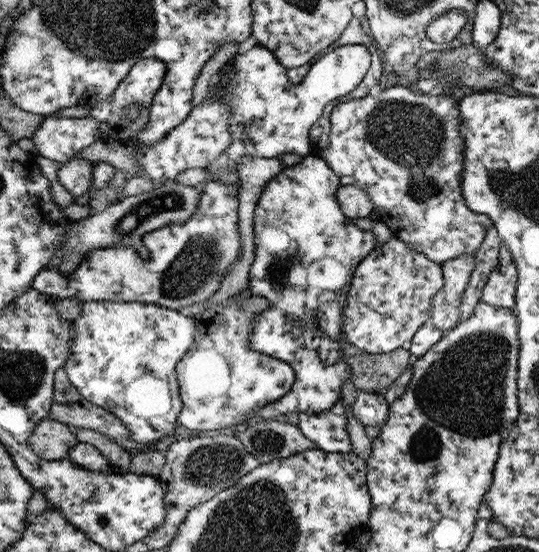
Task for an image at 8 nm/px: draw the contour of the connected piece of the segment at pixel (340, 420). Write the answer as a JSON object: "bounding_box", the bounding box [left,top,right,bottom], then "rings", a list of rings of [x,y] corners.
{"bounding_box":[298,398,352,453],"rings":[[[342,398],[338,400],[334,407],[318,413],[300,412],[298,416],[298,428],[302,430],[307,438],[314,441],[319,449],[327,453],[347,453],[352,451],[349,429],[346,429],[346,405],[344,405]]]}

